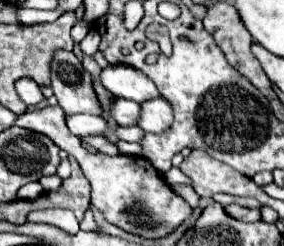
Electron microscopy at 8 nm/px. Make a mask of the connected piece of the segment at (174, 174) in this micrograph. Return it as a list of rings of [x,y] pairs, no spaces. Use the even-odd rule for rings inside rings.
[[[170,168],[170,170],[164,174],[164,178],[166,178],[166,182],[170,182],[172,186],[174,186],[174,184],[192,184],[192,180],[190,180],[186,174],[182,174],[180,168]]]

